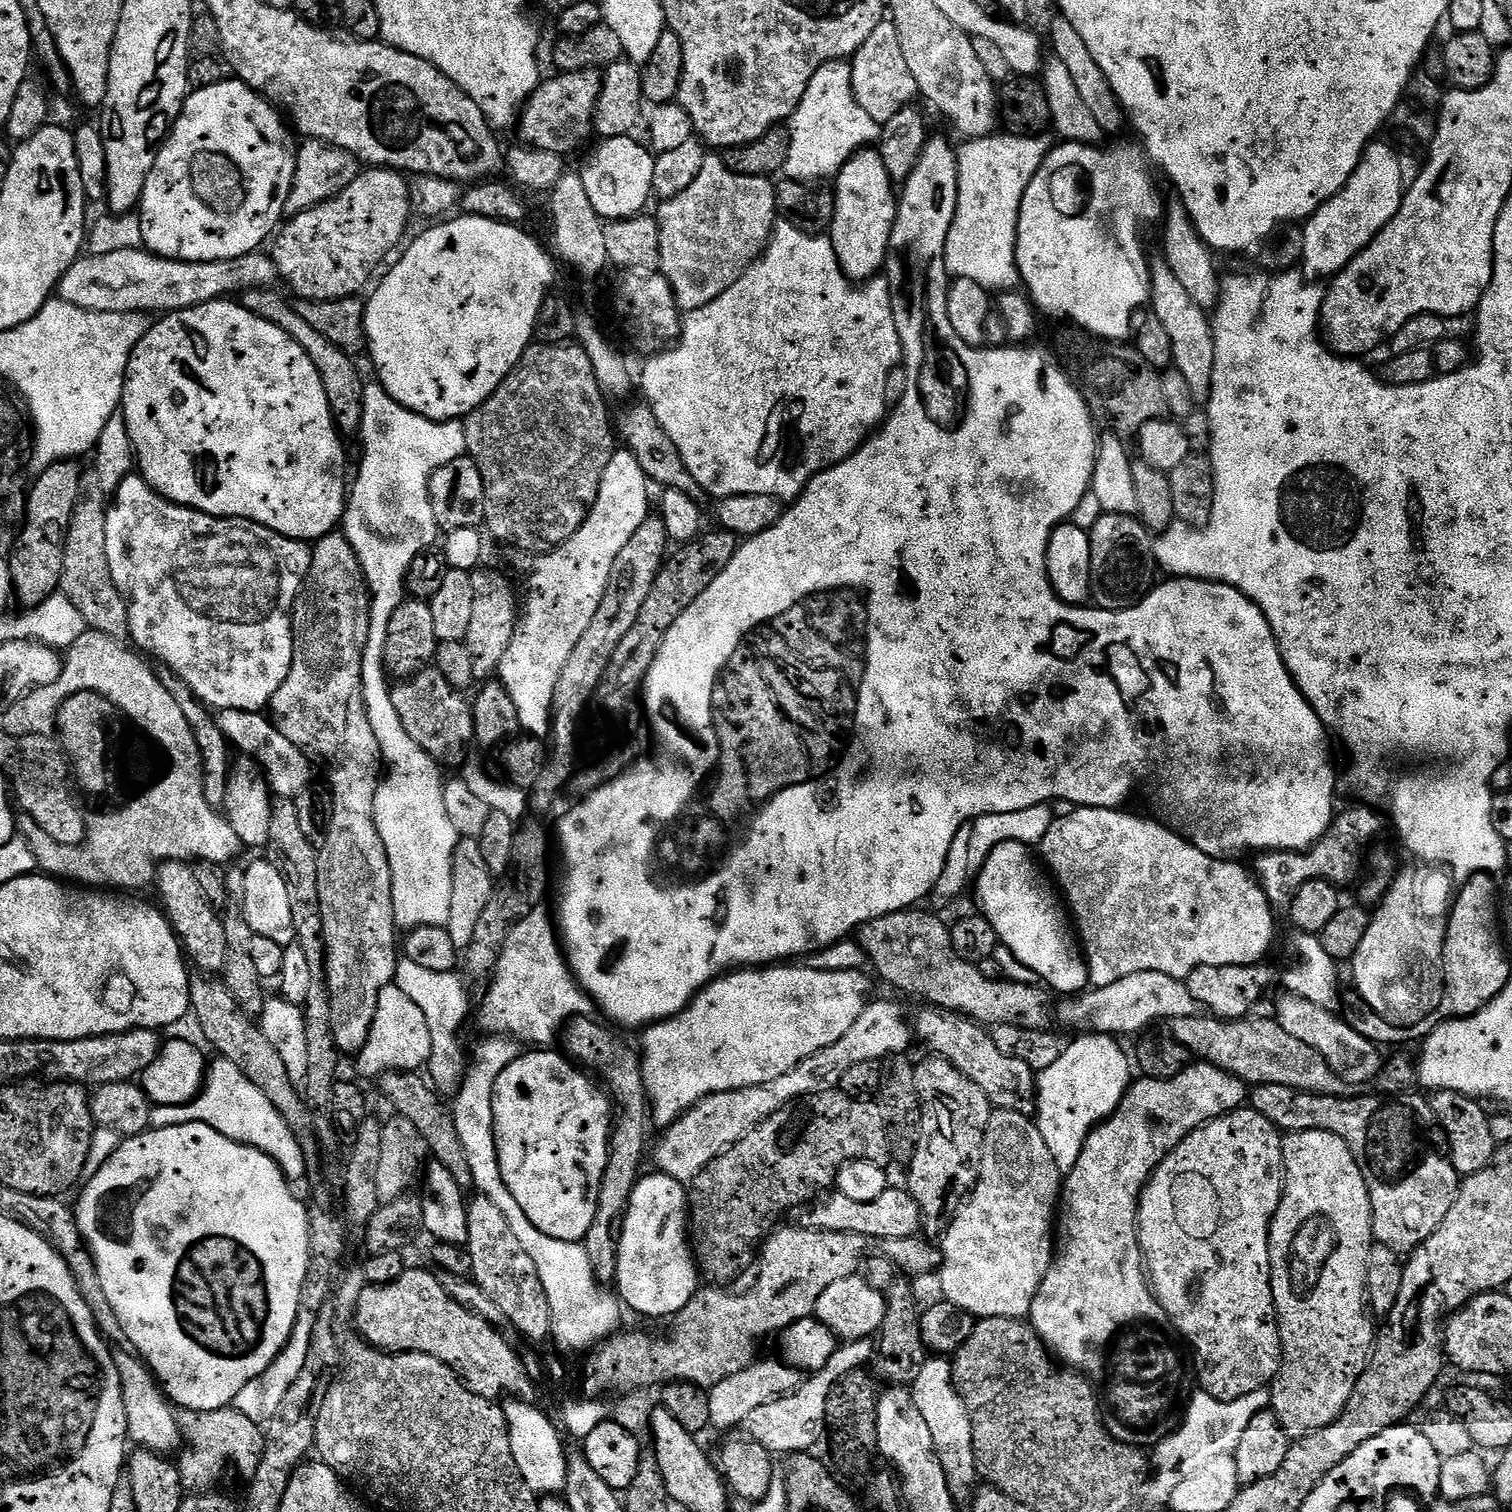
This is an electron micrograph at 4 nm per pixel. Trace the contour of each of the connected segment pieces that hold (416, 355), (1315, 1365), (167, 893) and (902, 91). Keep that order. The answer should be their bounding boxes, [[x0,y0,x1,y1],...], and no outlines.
[[364,214,557,422],[1268,1130,1378,1440],[154,860,228,973],[851,22,918,125]]

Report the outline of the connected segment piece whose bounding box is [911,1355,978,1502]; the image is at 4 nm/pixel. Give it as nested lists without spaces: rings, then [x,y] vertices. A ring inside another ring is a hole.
[[[937,1355],[928,1359],[921,1363],[918,1378],[911,1384],[912,1397],[930,1430],[930,1438],[934,1438],[934,1450],[938,1450],[938,1462],[942,1462],[942,1470],[946,1470],[950,1494],[957,1502],[968,1502],[973,1499],[978,1484],[972,1415],[952,1381],[951,1359]]]

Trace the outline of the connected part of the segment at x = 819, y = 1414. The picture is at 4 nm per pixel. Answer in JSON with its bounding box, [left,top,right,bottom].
[742,1340,873,1454]

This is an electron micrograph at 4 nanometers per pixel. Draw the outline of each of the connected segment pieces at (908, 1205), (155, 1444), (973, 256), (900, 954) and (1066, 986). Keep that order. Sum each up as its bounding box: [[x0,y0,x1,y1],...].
[[798,1186,921,1242],[115,1351,182,1454],[944,134,1054,294],[858,910,1054,1032],[974,842,1090,993]]

